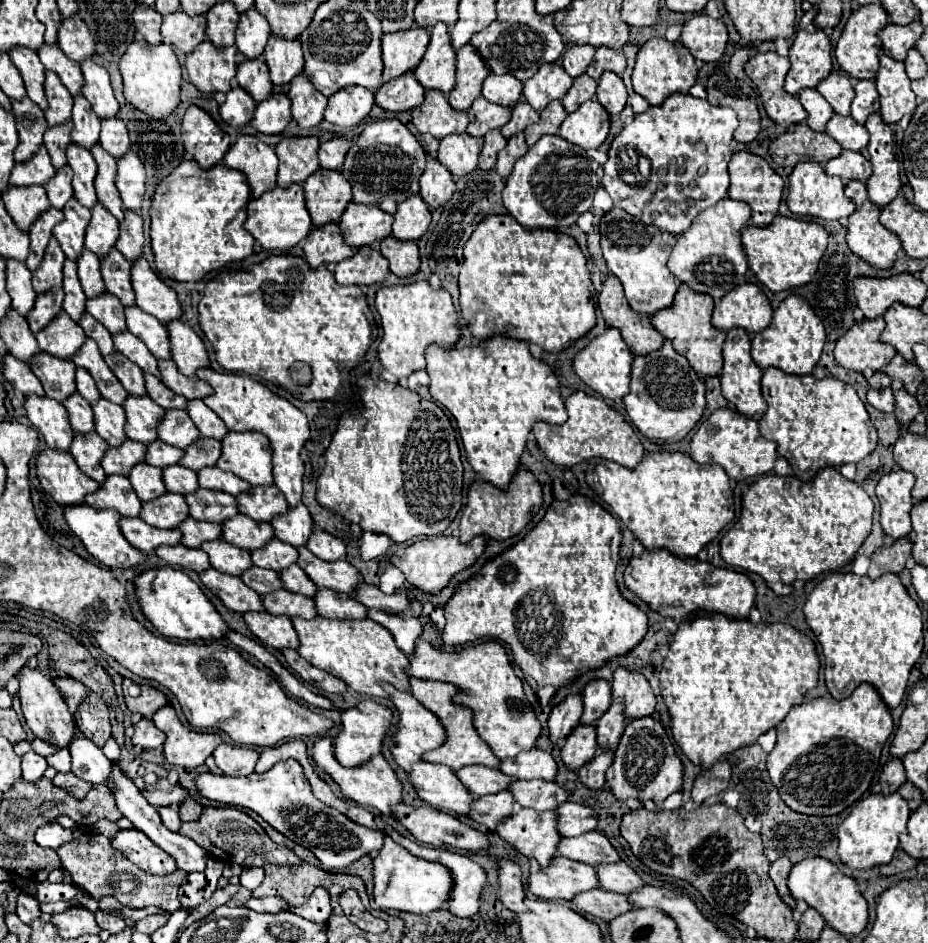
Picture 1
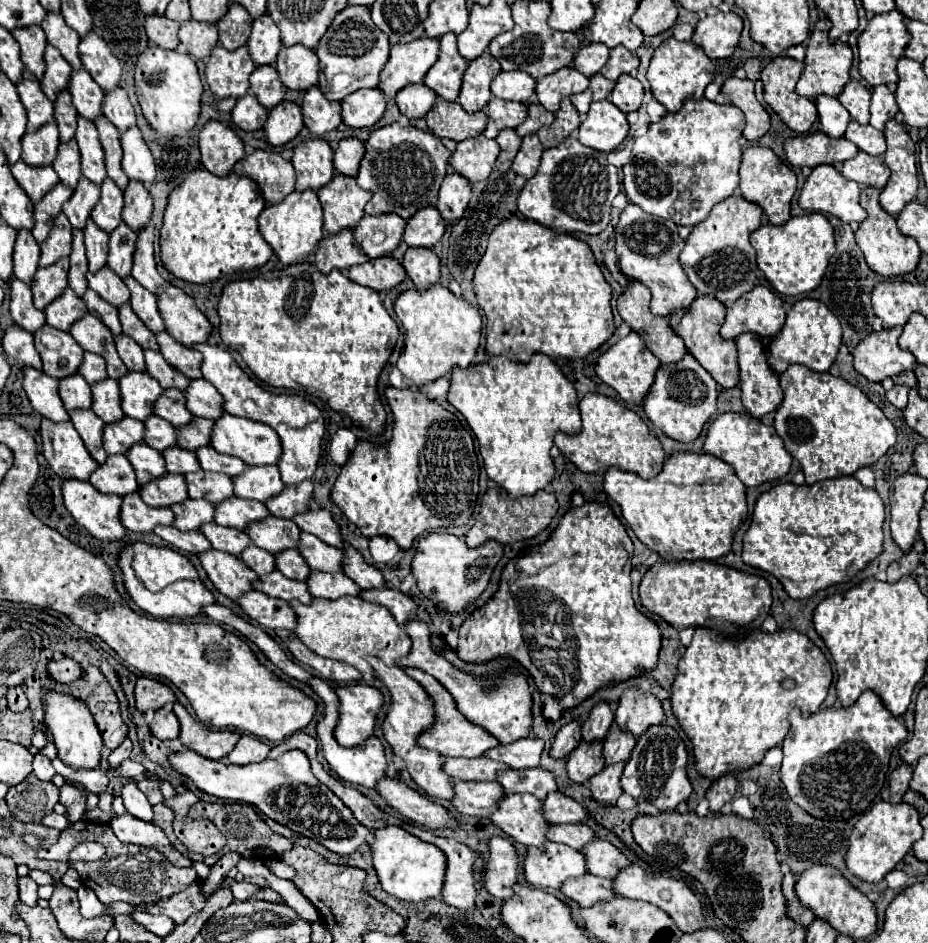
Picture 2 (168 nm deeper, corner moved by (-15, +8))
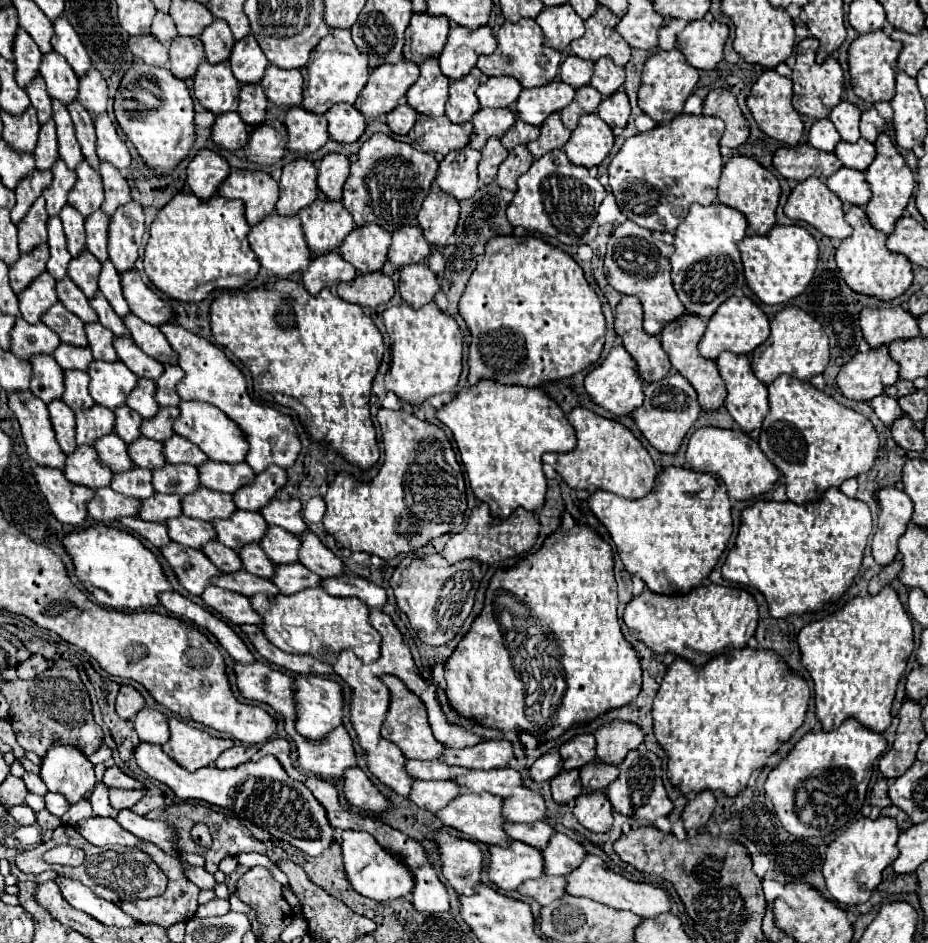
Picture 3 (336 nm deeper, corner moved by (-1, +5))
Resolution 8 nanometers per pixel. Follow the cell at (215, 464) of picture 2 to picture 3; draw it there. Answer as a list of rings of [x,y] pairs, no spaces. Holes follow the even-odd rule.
[[[176,434],[170,436],[170,440],[162,442],[162,452],[164,452],[168,464],[200,466],[206,460],[204,452],[194,448],[194,444],[190,444],[190,440],[186,440],[182,436],[176,436]]]

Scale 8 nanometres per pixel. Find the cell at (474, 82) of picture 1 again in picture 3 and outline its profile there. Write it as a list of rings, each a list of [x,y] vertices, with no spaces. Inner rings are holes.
[[[474,68],[466,78],[454,80],[450,84],[450,98],[446,102],[446,116],[454,124],[470,122],[472,116],[480,110],[480,102],[476,98],[476,88],[486,80],[486,76]]]

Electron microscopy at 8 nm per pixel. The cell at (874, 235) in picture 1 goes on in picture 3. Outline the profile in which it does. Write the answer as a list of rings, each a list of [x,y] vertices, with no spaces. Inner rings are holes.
[[[846,206],[844,212],[846,212],[846,222],[852,226],[852,236],[842,240],[840,246],[836,248],[834,260],[840,270],[840,276],[846,280],[846,284],[854,292],[874,296],[882,302],[890,302],[890,300],[902,296],[908,290],[908,286],[912,284],[912,264],[904,256],[894,254],[886,248],[888,236],[868,224],[868,216],[866,216],[864,208]]]

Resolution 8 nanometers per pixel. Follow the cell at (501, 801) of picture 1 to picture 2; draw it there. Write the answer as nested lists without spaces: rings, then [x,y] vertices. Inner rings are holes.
[[[456,781],[454,807],[474,817],[490,817],[504,799],[504,787],[498,781]]]

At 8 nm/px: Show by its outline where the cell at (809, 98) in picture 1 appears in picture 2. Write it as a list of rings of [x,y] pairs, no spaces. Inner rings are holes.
[[[820,95],[816,97],[816,107],[822,123],[822,131],[830,137],[844,137],[846,125],[850,123],[850,113],[844,109],[844,105],[836,97]]]

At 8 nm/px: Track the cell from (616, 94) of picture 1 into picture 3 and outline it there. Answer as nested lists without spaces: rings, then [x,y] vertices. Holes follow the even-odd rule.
[[[616,92],[608,98],[604,98],[598,106],[598,116],[612,128],[626,128],[628,116],[630,116],[630,104],[628,96],[624,92]]]

